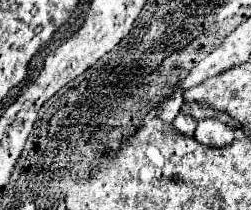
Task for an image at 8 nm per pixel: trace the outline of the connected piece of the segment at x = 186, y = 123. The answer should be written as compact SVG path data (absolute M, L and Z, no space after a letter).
M179 113L179 115L175 117L173 125L175 125L175 129L177 129L177 131L181 131L183 135L187 135L187 137L193 137L193 133L195 133L195 127L197 127L197 121L195 121L191 115L183 115L183 113Z

